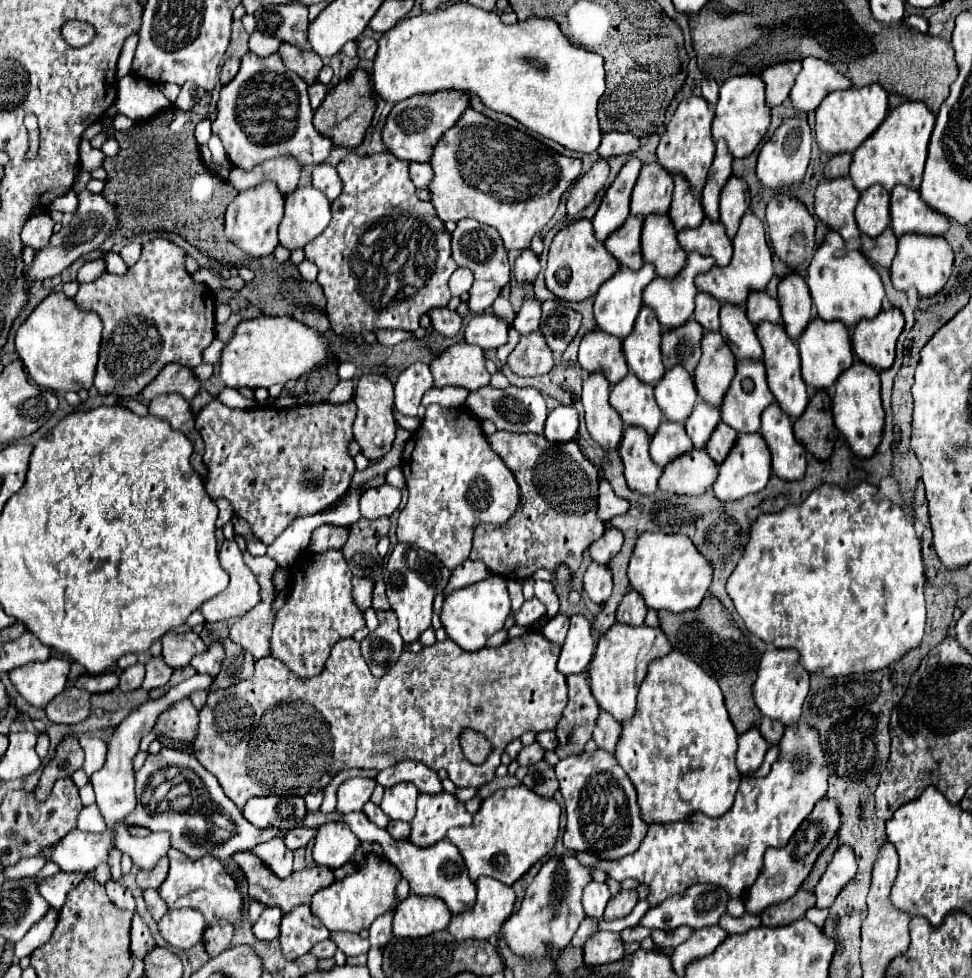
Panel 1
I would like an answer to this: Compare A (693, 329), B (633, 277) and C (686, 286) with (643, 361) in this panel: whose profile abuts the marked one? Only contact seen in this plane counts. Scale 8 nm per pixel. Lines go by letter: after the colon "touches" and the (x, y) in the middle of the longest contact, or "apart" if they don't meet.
A: touches (660, 349)
B: touches (634, 323)
C: touches (655, 313)

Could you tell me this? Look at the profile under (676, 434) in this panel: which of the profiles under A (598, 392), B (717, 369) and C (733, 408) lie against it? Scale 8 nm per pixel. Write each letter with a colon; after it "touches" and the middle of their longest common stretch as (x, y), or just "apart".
A: apart
B: apart
C: apart

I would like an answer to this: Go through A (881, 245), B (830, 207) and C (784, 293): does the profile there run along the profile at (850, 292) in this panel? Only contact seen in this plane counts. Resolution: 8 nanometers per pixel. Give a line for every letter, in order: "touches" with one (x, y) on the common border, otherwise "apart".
A: touches (866, 257)
B: touches (840, 236)
C: touches (808, 289)

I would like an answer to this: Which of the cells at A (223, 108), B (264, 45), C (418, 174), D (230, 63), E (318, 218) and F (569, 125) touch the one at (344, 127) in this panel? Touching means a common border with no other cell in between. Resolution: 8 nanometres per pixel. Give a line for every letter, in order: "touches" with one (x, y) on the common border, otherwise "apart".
A: touches (320, 131)
B: apart
C: apart
D: apart
E: apart
F: touches (372, 83)

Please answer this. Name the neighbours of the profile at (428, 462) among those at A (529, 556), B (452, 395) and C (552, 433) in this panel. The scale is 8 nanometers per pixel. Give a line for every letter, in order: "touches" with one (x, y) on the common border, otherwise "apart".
A: touches (519, 493)
B: touches (445, 406)
C: apart

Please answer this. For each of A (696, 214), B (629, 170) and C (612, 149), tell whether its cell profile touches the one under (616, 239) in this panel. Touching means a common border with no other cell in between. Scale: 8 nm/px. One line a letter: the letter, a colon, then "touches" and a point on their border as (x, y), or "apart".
A: apart
B: touches (617, 228)
C: apart

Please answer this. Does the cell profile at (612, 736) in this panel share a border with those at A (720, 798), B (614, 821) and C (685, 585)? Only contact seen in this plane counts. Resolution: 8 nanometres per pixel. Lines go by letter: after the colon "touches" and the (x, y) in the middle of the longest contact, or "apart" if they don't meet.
A: touches (618, 739)
B: touches (606, 750)
C: apart

